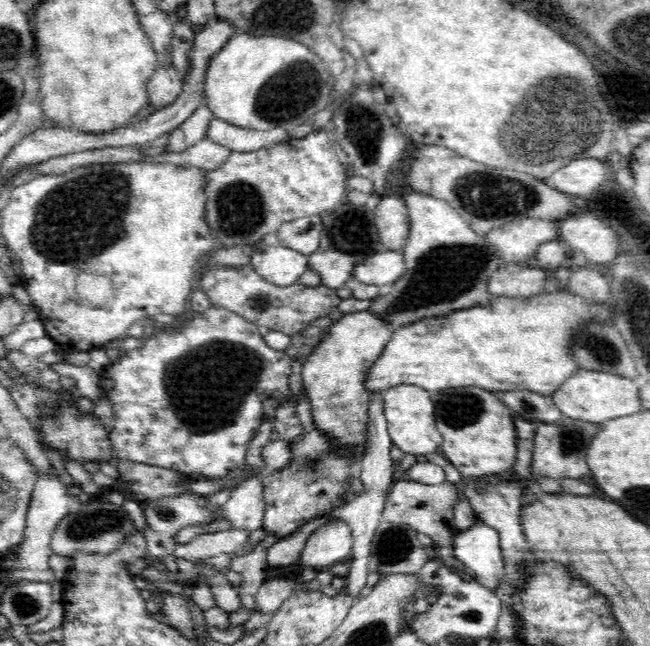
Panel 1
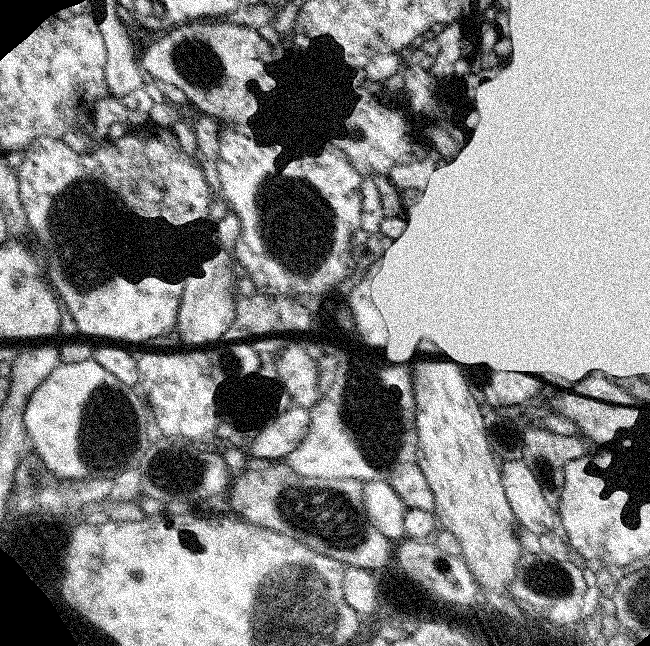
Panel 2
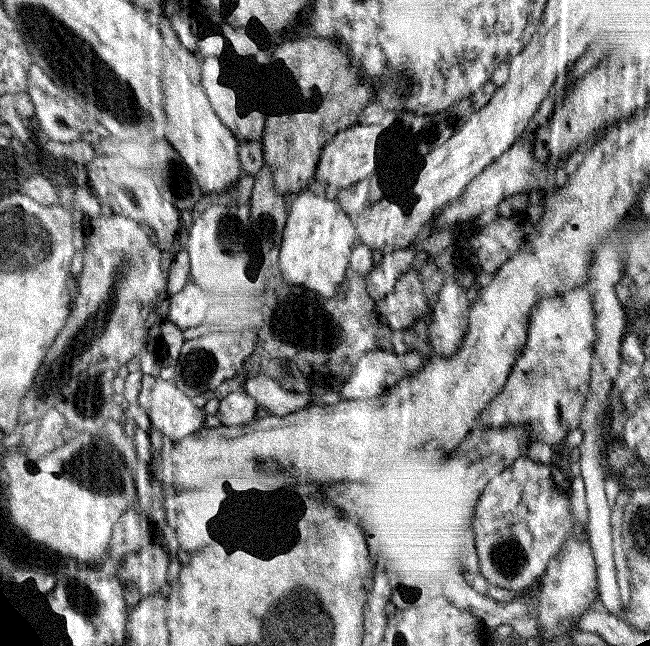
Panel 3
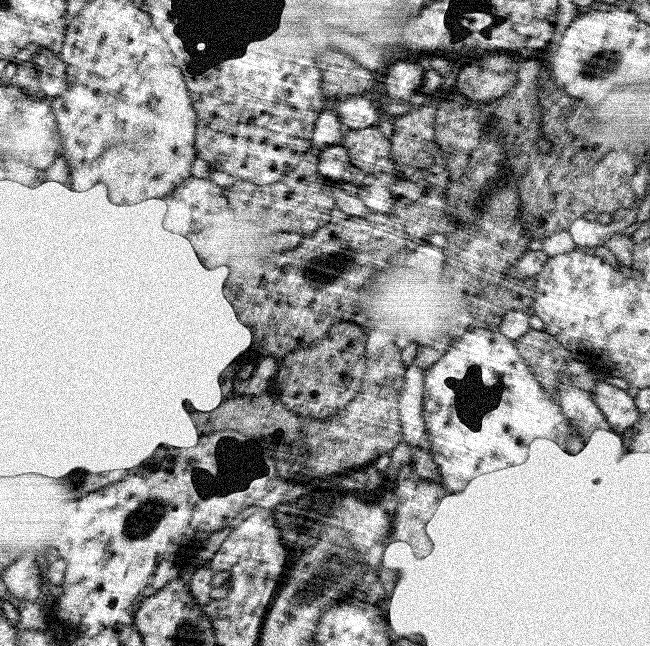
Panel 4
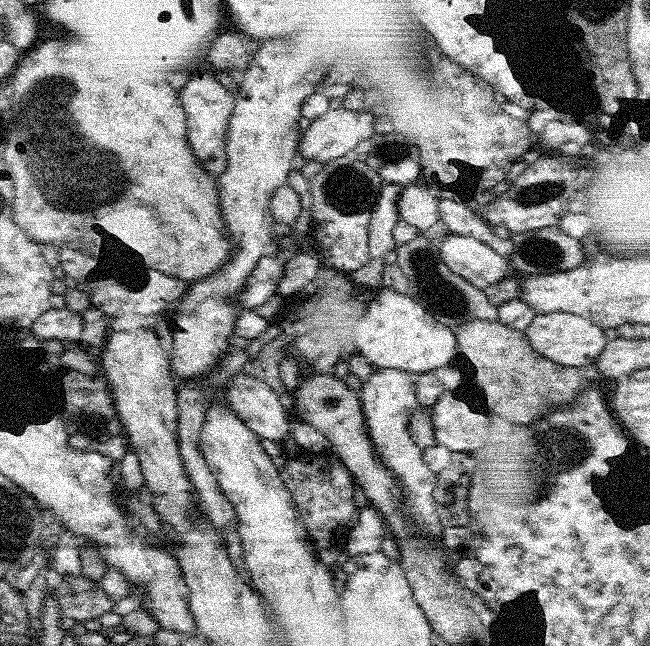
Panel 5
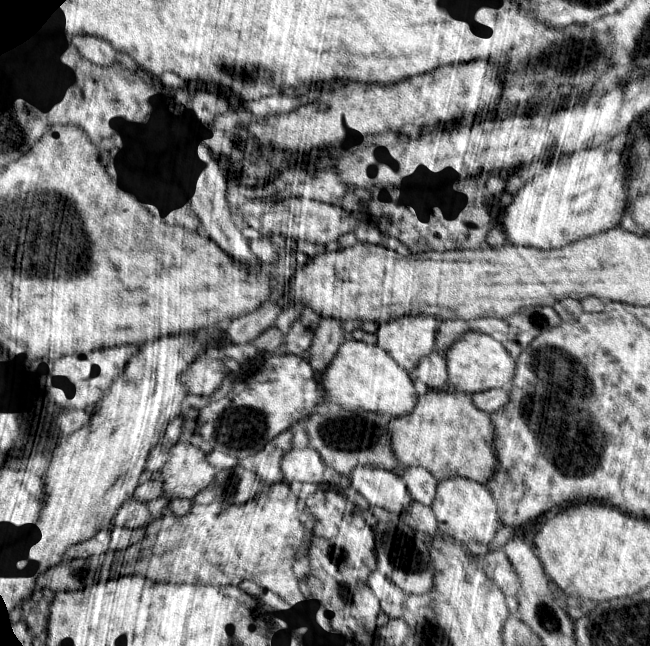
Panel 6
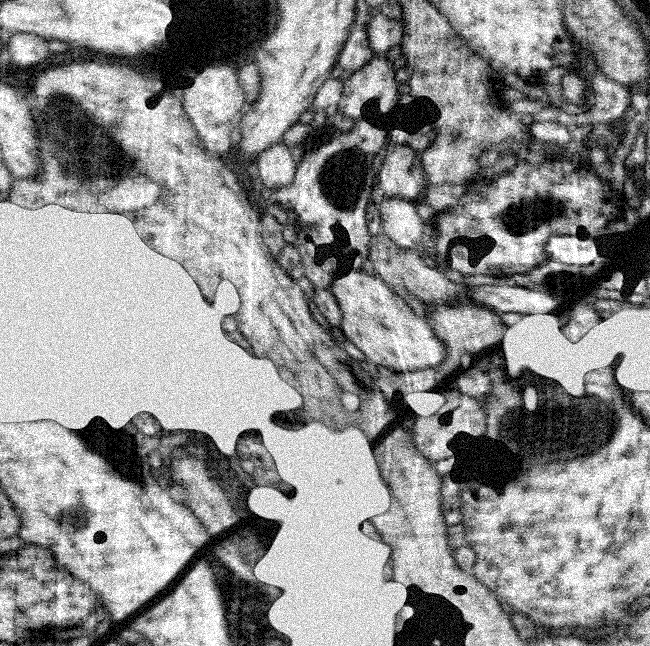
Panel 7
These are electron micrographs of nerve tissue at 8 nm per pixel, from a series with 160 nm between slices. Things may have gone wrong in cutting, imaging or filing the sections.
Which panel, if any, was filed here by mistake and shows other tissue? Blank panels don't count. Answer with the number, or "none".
4

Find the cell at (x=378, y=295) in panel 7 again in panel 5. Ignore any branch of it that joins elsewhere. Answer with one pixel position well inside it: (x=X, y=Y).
(x=395, y=330)

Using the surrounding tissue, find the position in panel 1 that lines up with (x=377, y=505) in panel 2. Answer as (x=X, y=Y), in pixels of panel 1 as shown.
(x=516, y=228)

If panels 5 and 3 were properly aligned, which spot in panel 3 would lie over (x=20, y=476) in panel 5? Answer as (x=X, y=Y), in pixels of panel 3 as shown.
(x=606, y=536)

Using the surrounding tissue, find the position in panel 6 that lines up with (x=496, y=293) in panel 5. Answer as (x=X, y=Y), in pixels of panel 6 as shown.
(x=403, y=474)

